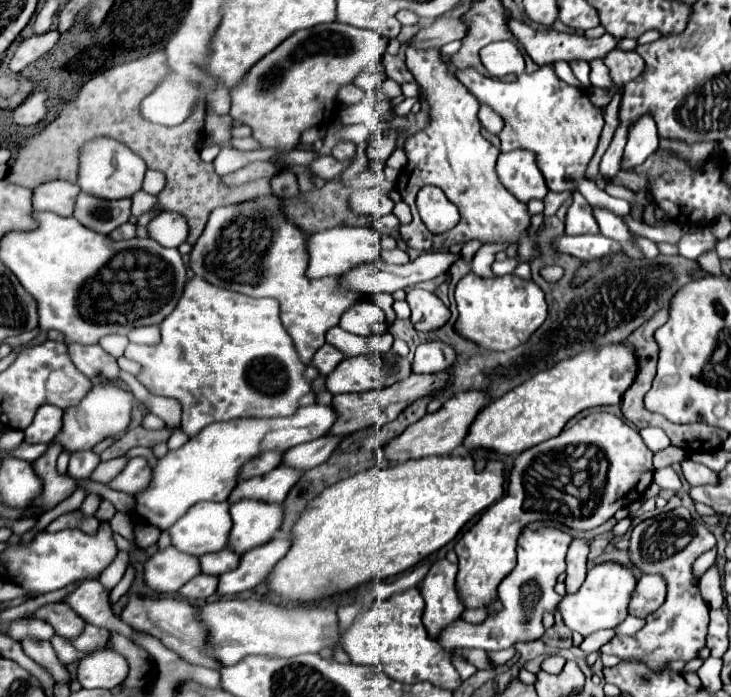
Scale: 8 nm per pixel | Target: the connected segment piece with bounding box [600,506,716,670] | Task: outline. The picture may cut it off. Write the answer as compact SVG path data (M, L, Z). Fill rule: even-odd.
M682 506L636 524L630 536L632 564L644 574L662 574L666 578L666 602L662 604L662 608L646 616L646 624L642 630L632 636L614 636L600 648L600 652L618 656L622 662L636 660L650 670L666 670L670 662L690 662L692 658L696 658L696 652L706 644L708 604L702 600L698 580L694 580L692 576L692 562L706 550L714 548L714 544L714 534L702 522L694 520L690 510Z

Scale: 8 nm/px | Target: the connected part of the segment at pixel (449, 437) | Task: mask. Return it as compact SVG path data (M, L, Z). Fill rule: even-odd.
M472 390L472 392L460 392L454 394L444 402L444 406L434 412L420 418L416 424L410 424L400 436L394 436L384 444L384 458L390 462L408 462L408 460L420 460L426 456L446 456L458 452L470 422L476 418L476 414L484 408L486 396Z

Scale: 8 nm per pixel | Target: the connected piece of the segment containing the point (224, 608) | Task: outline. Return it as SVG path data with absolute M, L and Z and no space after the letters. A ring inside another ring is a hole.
M220 600L200 608L198 618L208 630L208 654L222 666L232 666L246 656L292 658L306 652L334 648L340 638L338 616L332 610L284 610L264 600Z

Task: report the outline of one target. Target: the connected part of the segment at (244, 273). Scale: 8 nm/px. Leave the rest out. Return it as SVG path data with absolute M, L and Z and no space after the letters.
M266 194L266 196L232 204L232 206L220 206L212 210L206 230L202 232L202 236L198 238L198 242L194 244L190 252L190 268L194 270L194 274L202 276L214 286L230 288L254 298L262 298L262 296L276 298L280 302L282 324L294 342L298 358L308 366L314 352L324 344L326 330L336 326L340 322L340 316L350 306L358 304L364 298L360 298L360 294L352 294L350 290L336 290L336 282L340 282L340 276L318 278L318 280L306 278L304 270L308 268L308 254L304 254L304 238L310 238L310 236L302 232L298 226L290 224L290 220L286 220L282 212L282 200L276 194Z

